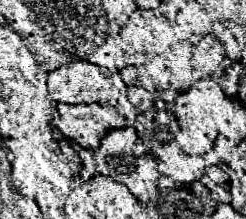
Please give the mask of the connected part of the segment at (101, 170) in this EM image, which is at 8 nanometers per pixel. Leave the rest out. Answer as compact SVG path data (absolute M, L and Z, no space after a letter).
M123 127L119 131L111 131L111 135L103 137L103 143L101 143L99 151L95 153L95 163L97 163L97 175L115 179L117 183L125 185L133 193L133 197L141 203L147 203L149 197L157 189L157 181L159 181L157 163L149 155L143 141L139 141L139 137L129 127Z

